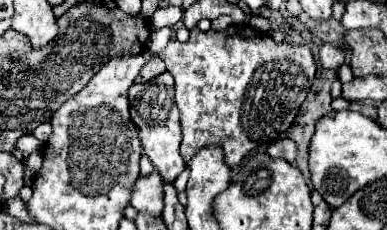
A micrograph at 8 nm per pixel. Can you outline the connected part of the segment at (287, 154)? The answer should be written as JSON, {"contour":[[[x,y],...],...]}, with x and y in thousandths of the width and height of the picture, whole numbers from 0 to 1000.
{"contour":[[[724,600],[700,617],[687,648],[687,665],[700,687],[736,687],[742,704],[762,713],[762,678],[767,678],[767,626],[752,600]]]}

